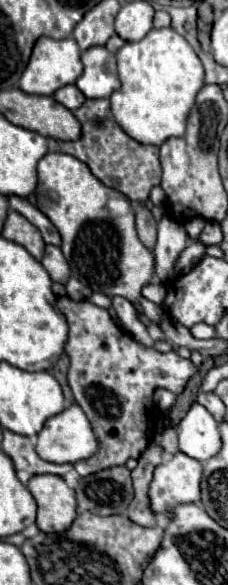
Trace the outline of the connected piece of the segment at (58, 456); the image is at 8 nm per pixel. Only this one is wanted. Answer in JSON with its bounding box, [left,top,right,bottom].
[36,405,96,463]

